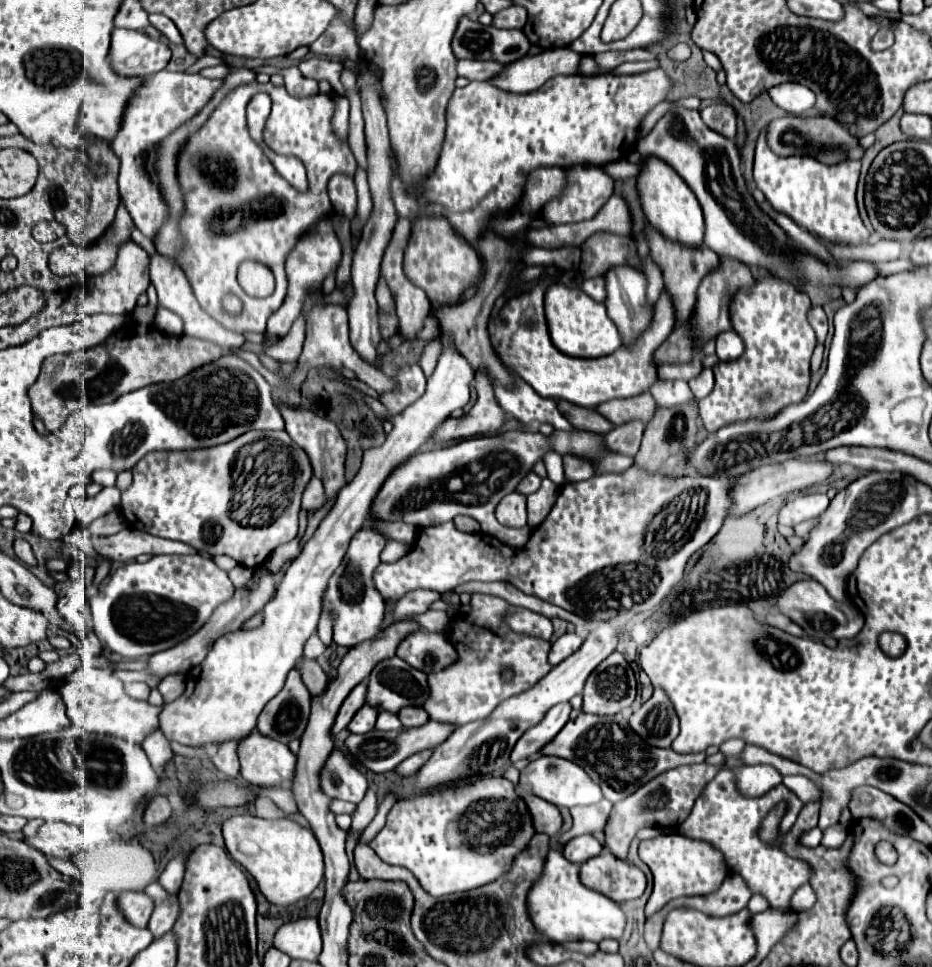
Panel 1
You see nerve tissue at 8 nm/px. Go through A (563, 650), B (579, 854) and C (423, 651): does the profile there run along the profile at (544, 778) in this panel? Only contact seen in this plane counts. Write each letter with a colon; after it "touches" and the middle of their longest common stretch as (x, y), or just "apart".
A: apart
B: apart
C: apart

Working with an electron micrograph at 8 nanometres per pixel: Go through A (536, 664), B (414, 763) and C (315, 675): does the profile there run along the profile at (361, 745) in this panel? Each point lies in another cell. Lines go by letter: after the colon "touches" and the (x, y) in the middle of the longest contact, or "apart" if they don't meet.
A: touches (443, 722)
B: touches (412, 754)
C: apart

